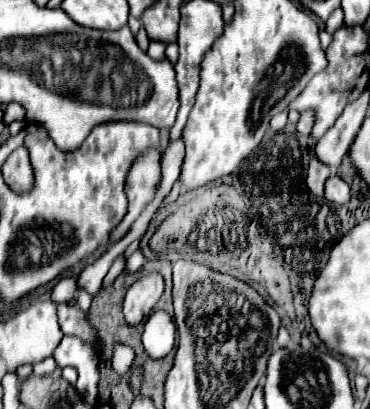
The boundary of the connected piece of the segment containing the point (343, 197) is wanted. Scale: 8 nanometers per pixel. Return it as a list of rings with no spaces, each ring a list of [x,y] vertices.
[[[331,174],[331,178],[327,180],[325,198],[335,202],[335,204],[349,204],[351,202],[351,188],[349,188],[349,184],[341,176]]]

